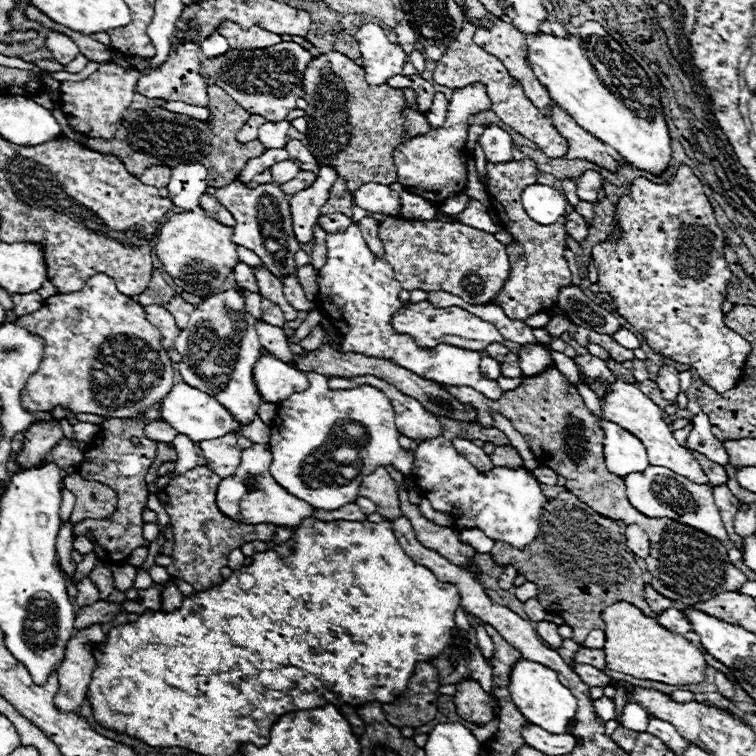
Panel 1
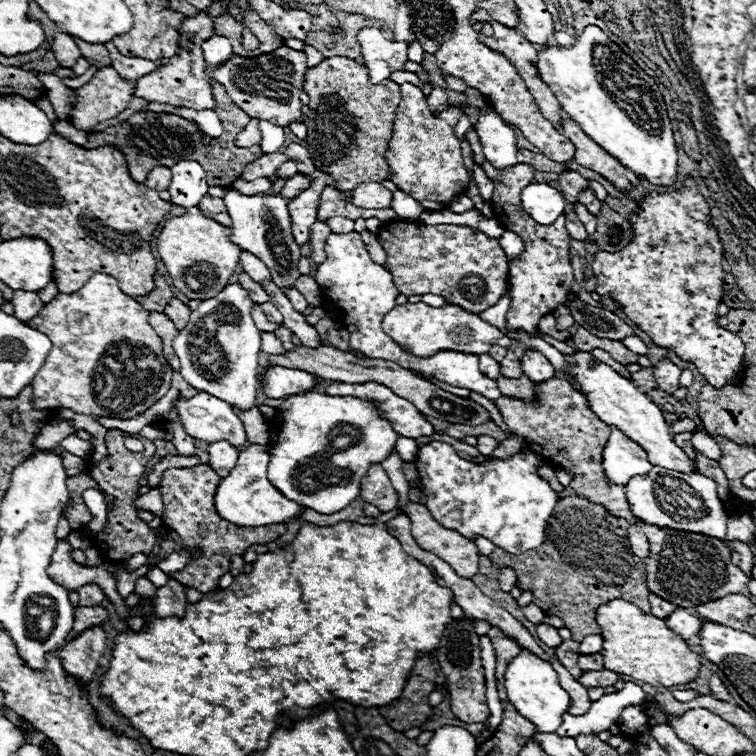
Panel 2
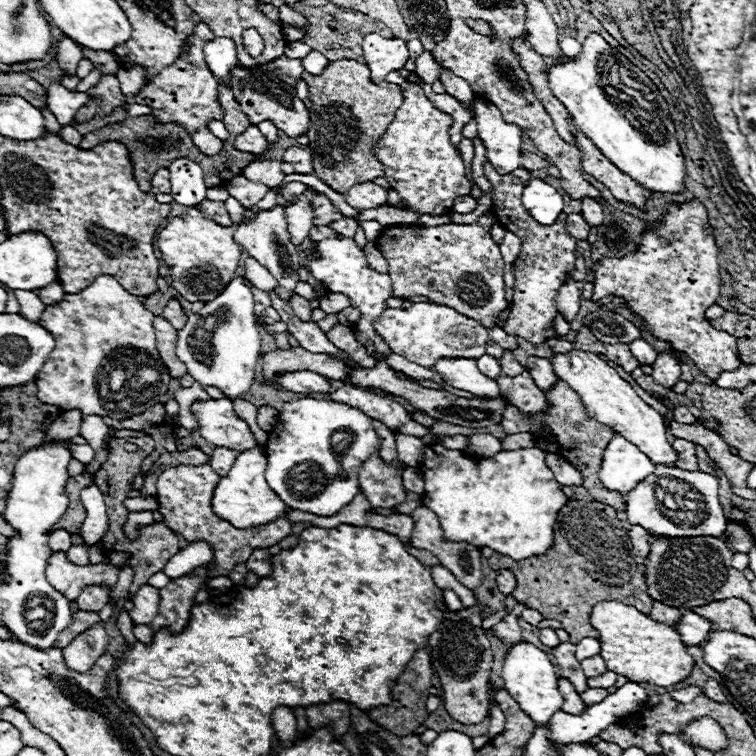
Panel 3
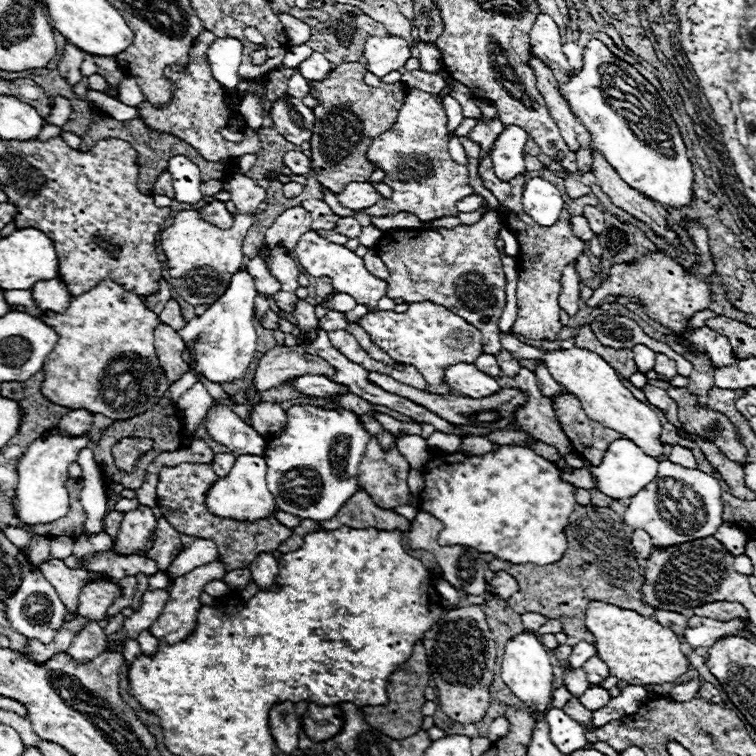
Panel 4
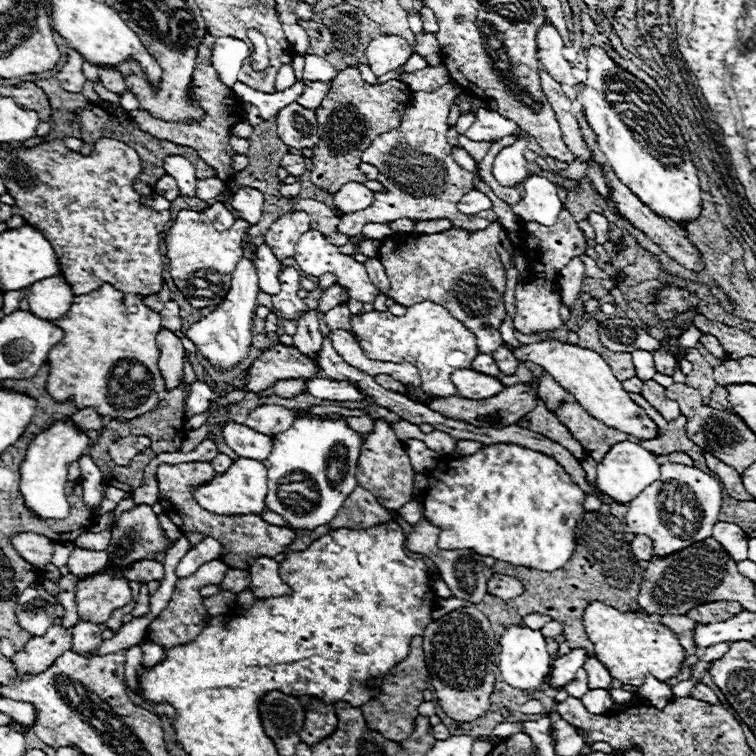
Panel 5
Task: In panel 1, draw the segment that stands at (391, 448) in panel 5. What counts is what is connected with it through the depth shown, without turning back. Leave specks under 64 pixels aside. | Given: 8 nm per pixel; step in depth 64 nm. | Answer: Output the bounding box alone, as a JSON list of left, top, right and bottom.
[360,468,402,520]

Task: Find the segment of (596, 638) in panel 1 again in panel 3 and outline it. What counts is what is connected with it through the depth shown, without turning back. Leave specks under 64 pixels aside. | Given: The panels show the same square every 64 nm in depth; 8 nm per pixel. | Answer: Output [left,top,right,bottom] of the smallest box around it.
[574,638,600,662]

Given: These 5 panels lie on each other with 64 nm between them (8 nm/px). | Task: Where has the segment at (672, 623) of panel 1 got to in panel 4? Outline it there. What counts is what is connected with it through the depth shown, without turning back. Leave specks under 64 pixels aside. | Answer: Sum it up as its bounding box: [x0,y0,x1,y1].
[686,616,746,648]

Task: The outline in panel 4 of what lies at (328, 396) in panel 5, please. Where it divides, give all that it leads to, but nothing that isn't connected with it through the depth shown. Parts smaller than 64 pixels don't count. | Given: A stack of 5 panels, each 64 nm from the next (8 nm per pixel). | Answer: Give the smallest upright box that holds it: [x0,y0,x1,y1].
[292,376,350,398]

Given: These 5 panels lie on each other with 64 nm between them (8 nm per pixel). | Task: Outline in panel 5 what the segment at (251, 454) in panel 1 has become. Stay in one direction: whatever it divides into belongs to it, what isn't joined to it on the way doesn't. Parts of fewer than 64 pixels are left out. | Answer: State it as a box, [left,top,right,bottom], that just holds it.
[192,458,266,514]

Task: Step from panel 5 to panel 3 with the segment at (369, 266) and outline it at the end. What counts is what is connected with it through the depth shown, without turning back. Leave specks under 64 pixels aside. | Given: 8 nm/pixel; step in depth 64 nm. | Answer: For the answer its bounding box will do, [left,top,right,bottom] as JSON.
[366,244,388,274]

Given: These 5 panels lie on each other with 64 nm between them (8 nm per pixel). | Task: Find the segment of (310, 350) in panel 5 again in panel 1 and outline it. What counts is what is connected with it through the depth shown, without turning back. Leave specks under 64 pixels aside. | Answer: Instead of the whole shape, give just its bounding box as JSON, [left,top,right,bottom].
[284,274,316,312]

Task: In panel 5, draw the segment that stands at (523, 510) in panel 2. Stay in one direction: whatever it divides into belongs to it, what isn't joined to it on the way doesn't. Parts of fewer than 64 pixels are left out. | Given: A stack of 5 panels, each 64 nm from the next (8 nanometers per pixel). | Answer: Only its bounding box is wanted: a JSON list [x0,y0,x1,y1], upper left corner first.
[424,444,584,572]

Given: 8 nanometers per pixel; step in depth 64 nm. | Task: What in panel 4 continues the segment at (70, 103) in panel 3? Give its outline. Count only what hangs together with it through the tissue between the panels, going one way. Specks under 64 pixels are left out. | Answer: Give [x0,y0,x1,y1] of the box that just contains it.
[46,90,138,126]

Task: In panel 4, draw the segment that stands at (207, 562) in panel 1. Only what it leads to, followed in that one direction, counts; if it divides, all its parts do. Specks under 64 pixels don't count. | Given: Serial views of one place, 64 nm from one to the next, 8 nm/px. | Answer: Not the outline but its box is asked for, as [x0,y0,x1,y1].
[158,464,292,568]

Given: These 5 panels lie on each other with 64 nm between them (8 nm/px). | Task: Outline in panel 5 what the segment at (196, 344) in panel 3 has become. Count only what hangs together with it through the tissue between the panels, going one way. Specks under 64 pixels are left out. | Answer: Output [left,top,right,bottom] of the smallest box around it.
[188,232,258,368]

